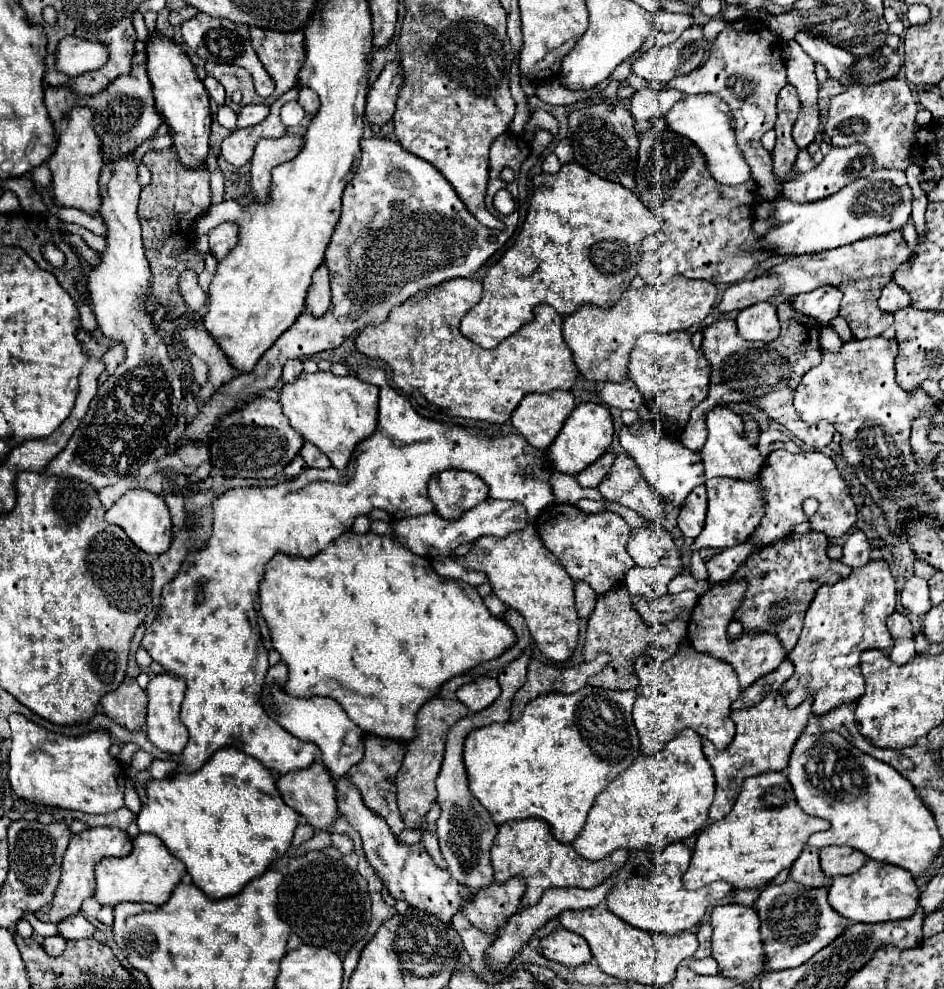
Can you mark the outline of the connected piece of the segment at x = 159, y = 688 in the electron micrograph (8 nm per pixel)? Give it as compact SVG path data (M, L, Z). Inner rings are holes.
M168 672L156 674L146 688L148 694L148 716L146 716L146 734L154 746L158 746L162 752L168 752L172 756L178 756L186 742L188 742L188 730L180 722L180 704L186 692L186 682L182 678L176 678Z

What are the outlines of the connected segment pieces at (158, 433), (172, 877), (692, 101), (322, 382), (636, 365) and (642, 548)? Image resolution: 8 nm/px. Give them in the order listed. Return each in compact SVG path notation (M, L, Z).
M134 152L110 158L102 172L100 172L100 210L98 216L102 218L106 226L106 248L100 252L100 262L92 266L88 274L88 290L92 298L92 312L96 316L96 322L106 338L112 342L120 342L126 346L124 362L116 368L116 372L98 386L96 398L90 402L88 414L70 438L64 452L60 452L52 462L46 466L46 474L76 478L82 482L88 482L92 488L100 490L106 486L116 484L122 476L128 476L144 466L144 462L150 458L152 450L168 436L172 426L178 420L178 404L182 400L182 382L180 374L174 370L172 360L168 356L166 344L160 338L158 330L152 324L152 316L142 312L140 298L148 292L150 282L150 266L144 256L142 236L140 236L140 220L136 214L138 208L138 194L142 190L138 182L138 160L134 158Z
M138 834L134 848L126 858L104 858L96 866L94 898L100 906L118 906L122 902L148 902L162 906L172 896L174 886L182 880L186 866L174 858L164 842L152 834Z
M686 94L680 98L665 114L668 128L686 136L690 142L698 146L698 150L704 156L704 162L708 166L708 172L712 178L720 184L746 184L752 178L752 172L736 144L734 134L734 118L730 108L724 104L724 100L716 94Z
M302 372L292 384L284 384L280 392L284 416L304 440L312 440L344 474L358 442L372 436L378 428L378 388L358 380L356 376L334 376L332 372Z
M676 330L668 334L644 334L630 354L630 380L636 384L648 410L668 418L672 426L684 430L690 412L708 396L710 366L700 350L692 346L692 332Z
M658 526L654 530L650 530L650 528L632 530L632 538L628 540L626 550L632 556L634 564L642 566L642 568L646 568L646 566L680 568L682 566L678 548L662 526Z

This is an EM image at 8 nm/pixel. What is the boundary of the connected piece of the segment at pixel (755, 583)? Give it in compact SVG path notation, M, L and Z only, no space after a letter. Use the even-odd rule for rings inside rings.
M806 532L790 534L760 550L760 554L748 558L748 562L736 570L730 582L744 580L744 602L734 612L734 620L744 626L744 632L770 632L784 646L786 654L796 646L804 626L804 614L822 584L834 584L852 574L852 568L842 562L834 562L826 556L828 538L824 534Z

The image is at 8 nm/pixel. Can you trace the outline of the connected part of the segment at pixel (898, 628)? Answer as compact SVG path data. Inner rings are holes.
M894 612L892 618L888 618L888 630L890 630L892 640L894 640L894 646L890 650L890 660L900 664L900 666L910 662L916 656L914 632L912 632L910 620L904 614Z

